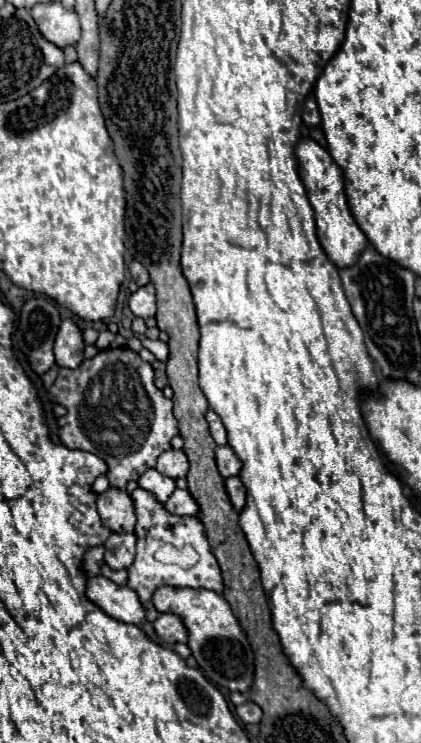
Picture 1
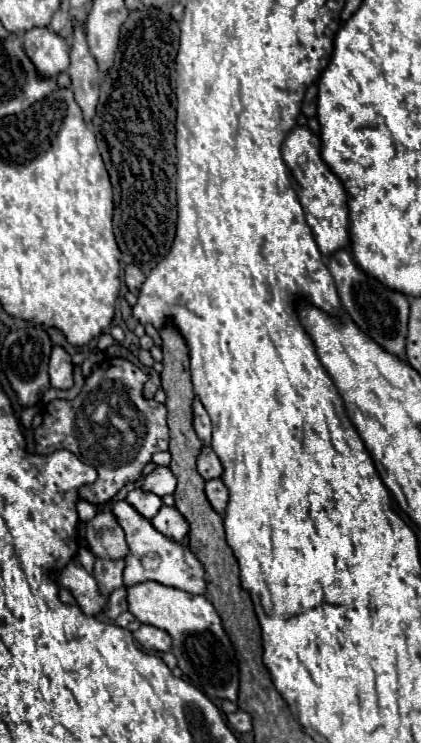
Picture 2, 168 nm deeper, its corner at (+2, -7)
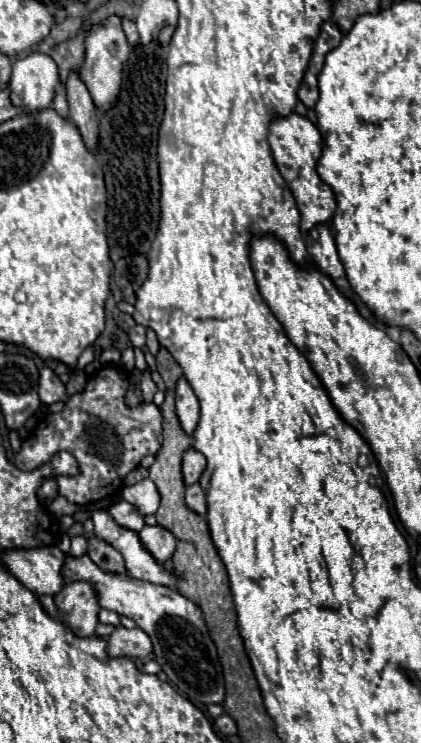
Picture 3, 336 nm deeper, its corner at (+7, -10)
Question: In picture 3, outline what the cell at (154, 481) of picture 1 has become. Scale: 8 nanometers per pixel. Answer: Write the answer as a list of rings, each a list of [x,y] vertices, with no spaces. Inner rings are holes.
[[[116,501],[112,507],[110,507],[110,513],[112,517],[122,525],[122,527],[128,527],[132,531],[140,531],[144,527],[144,515],[128,501]]]

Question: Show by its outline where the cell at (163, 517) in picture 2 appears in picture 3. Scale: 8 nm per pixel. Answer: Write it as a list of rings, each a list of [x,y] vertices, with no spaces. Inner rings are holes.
[[[144,525],[144,529],[140,531],[140,539],[158,563],[170,559],[176,547],[176,537],[162,525]]]

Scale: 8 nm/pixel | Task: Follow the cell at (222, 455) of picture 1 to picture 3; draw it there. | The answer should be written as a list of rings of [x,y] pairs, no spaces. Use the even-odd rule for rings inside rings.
[[[190,447],[182,459],[182,473],[184,473],[184,483],[192,485],[196,481],[200,481],[202,473],[206,469],[206,457],[196,451],[194,447]]]

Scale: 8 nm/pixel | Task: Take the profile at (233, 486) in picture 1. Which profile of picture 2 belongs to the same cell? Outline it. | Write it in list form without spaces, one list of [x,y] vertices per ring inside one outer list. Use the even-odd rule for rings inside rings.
[[[219,478],[207,480],[205,482],[205,496],[207,496],[211,508],[215,508],[215,512],[219,512],[223,516],[225,506],[227,506],[227,498],[229,498],[229,492],[227,492],[225,484]]]

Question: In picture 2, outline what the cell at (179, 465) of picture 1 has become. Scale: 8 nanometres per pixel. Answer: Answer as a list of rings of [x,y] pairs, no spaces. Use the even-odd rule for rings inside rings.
[[[159,466],[157,470],[153,470],[143,482],[143,490],[157,494],[157,496],[173,494],[175,486],[177,486],[177,478],[171,474],[171,470],[167,466]]]

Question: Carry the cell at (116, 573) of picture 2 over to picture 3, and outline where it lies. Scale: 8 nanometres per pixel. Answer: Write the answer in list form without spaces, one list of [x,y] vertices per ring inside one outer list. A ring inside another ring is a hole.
[[[74,581],[56,595],[56,605],[62,615],[62,621],[78,635],[94,635],[98,625],[98,595],[92,581]]]

